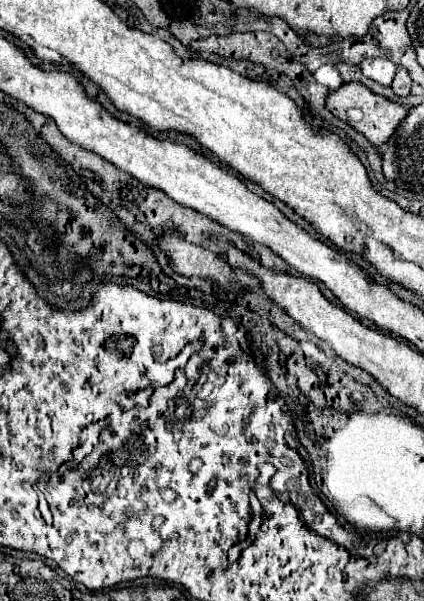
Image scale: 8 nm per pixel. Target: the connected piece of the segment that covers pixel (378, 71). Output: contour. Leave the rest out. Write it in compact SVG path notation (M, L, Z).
M370 58L370 60L364 60L360 64L360 70L366 78L370 78L382 86L390 86L398 66L388 58Z

